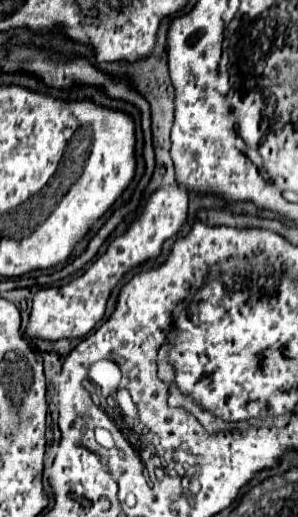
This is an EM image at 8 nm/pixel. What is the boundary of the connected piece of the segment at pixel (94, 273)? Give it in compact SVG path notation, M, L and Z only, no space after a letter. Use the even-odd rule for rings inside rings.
M181 186L159 188L145 204L137 222L131 224L131 228L121 238L113 240L107 252L99 256L97 262L83 276L77 276L73 282L61 288L47 288L35 294L25 336L57 342L63 338L83 338L85 334L89 334L103 318L109 294L119 284L119 280L133 268L149 260L155 260L161 254L163 244L181 232L181 228L187 222L187 212L189 212L187 190L181 190Z

